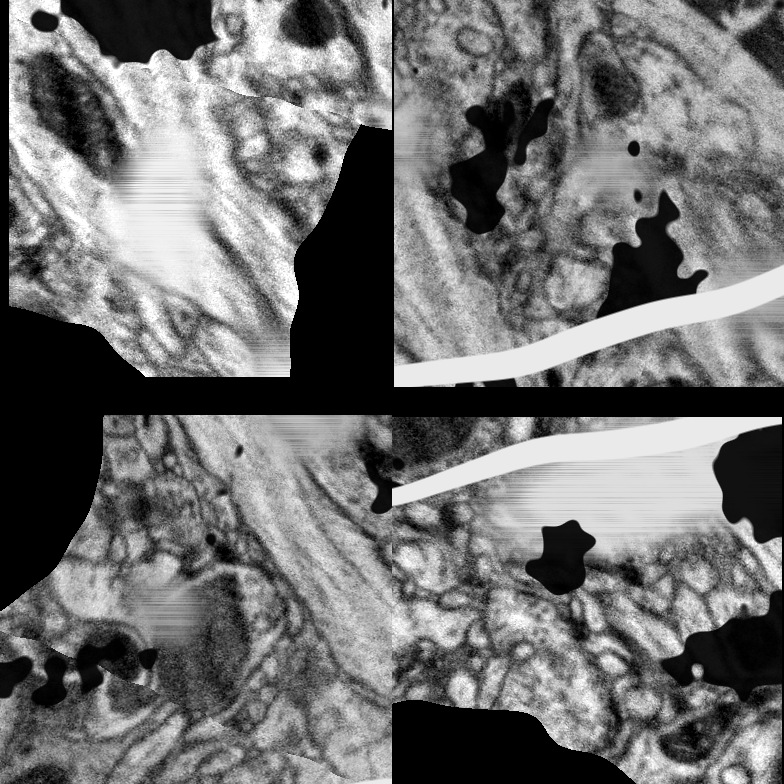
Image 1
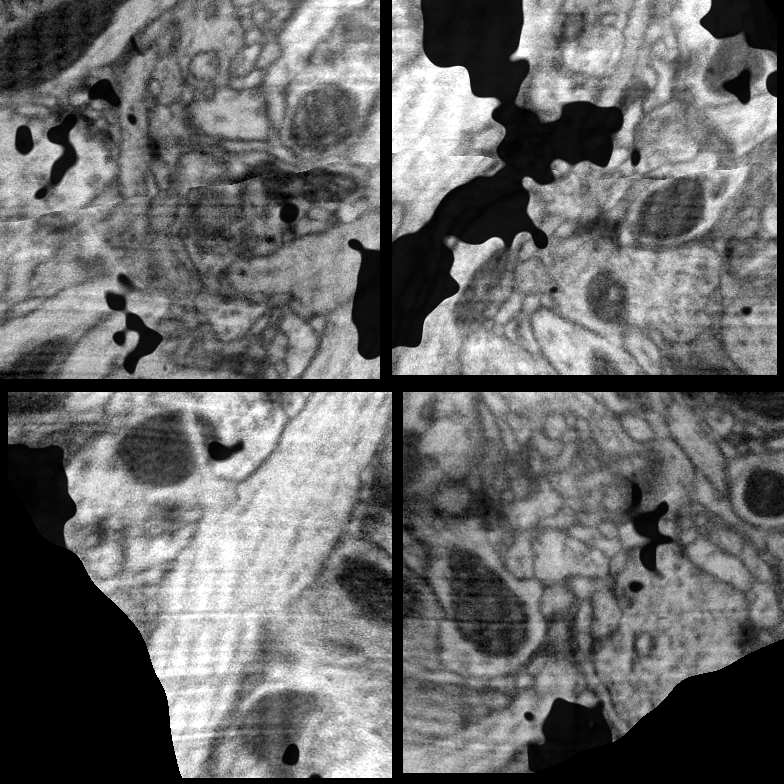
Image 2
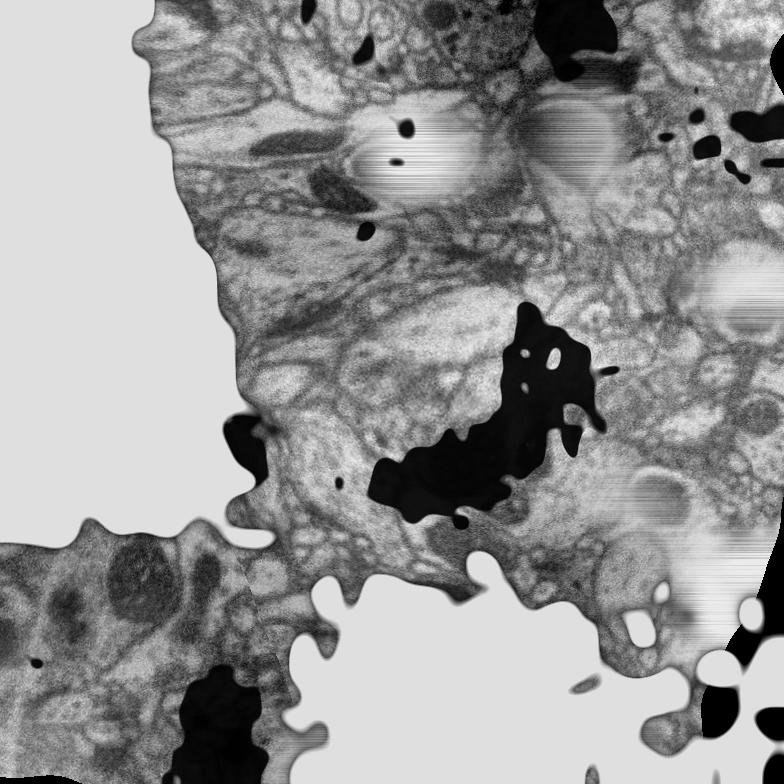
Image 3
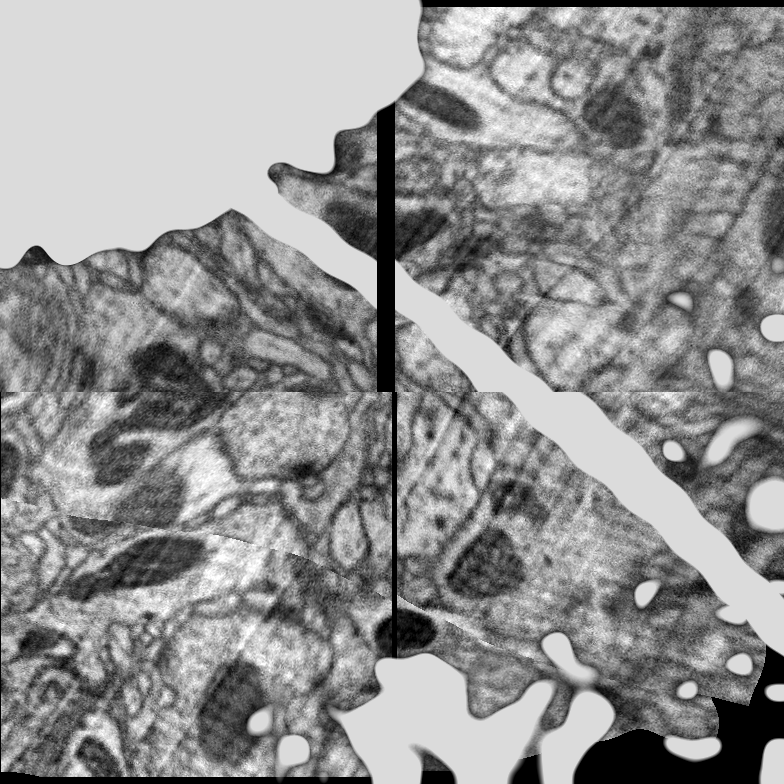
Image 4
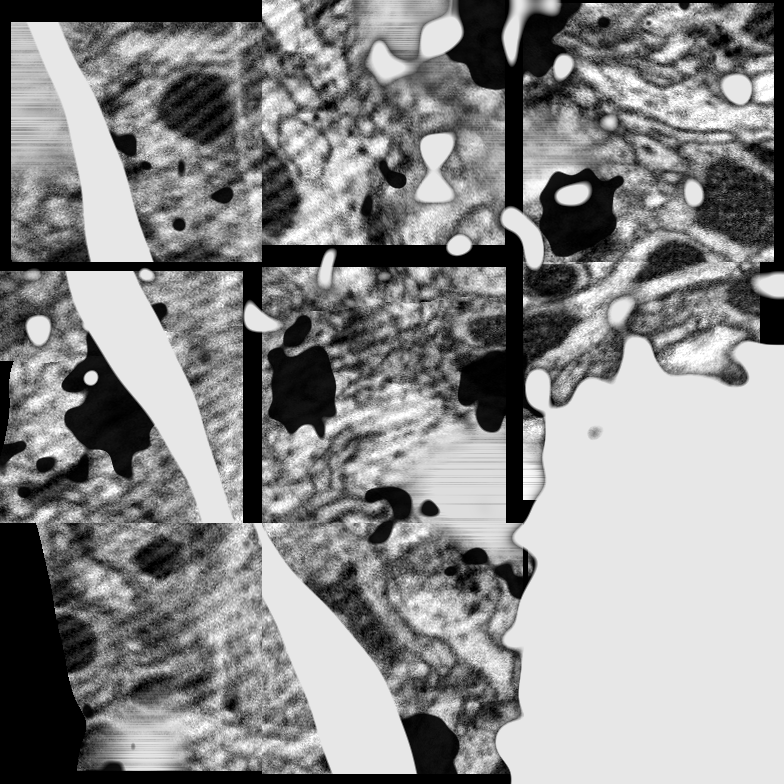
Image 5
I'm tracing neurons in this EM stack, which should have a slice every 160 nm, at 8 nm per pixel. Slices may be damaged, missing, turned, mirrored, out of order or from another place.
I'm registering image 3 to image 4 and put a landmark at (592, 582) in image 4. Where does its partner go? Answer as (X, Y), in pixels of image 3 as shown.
(51, 590)

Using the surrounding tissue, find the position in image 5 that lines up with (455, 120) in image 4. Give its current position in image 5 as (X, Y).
(409, 231)

